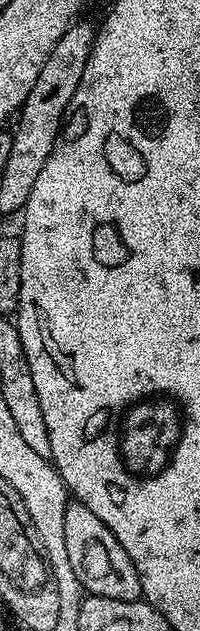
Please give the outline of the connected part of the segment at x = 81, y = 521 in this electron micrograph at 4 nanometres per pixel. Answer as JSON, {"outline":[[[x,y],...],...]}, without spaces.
{"outline":[[[78,502],[68,503],[65,510],[65,547],[69,562],[83,583],[84,593],[114,600],[139,600],[142,597],[141,578],[137,566],[129,558],[125,546],[117,542],[113,530],[89,510],[89,506]]]}

